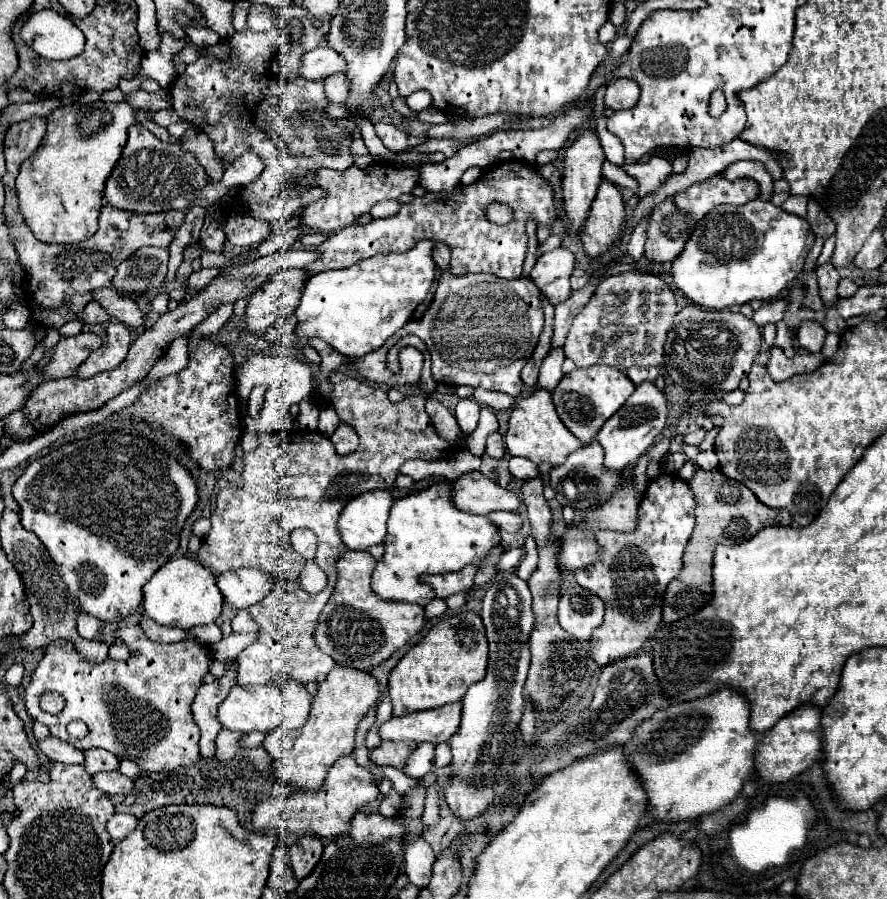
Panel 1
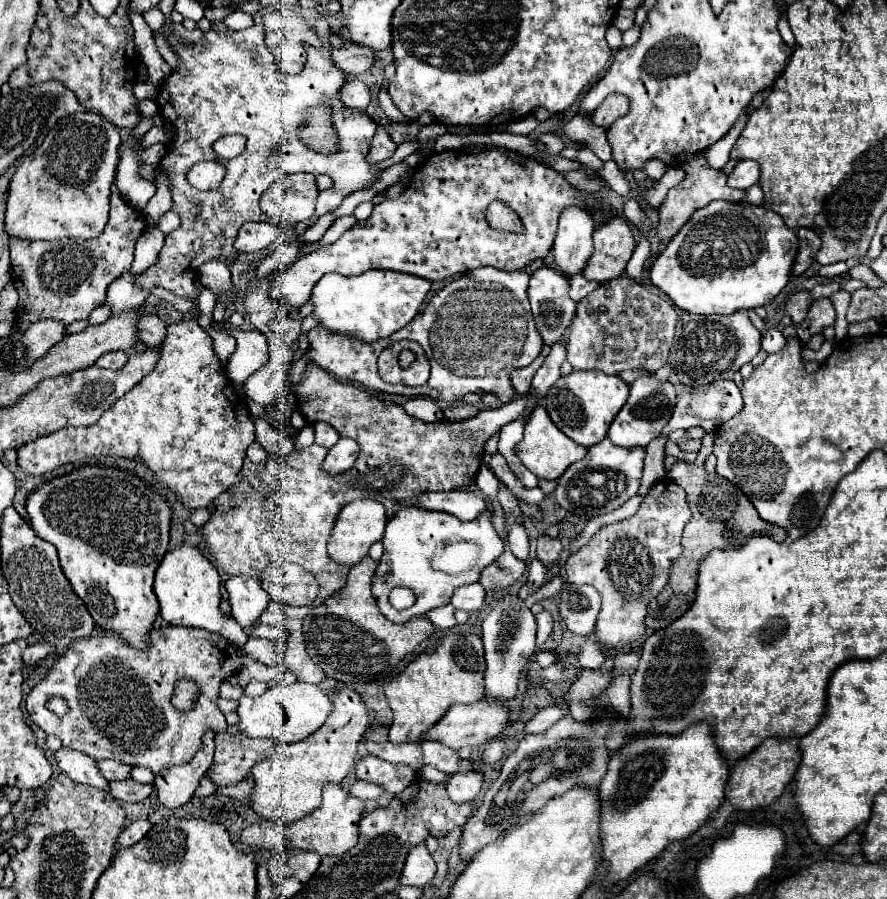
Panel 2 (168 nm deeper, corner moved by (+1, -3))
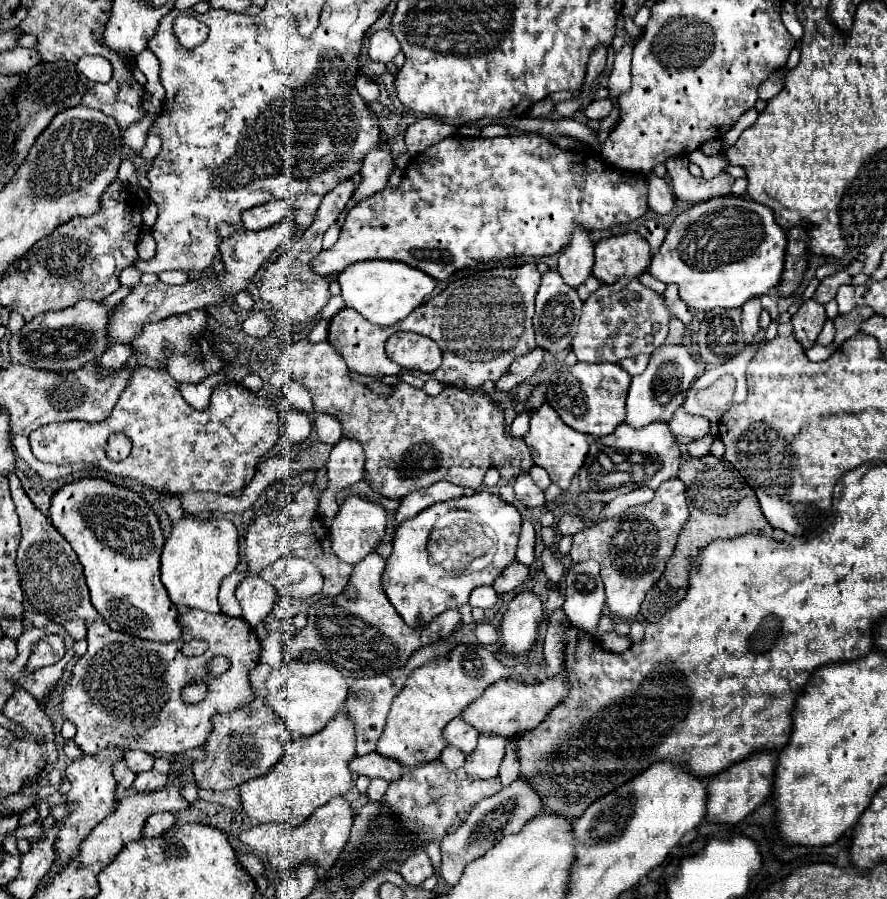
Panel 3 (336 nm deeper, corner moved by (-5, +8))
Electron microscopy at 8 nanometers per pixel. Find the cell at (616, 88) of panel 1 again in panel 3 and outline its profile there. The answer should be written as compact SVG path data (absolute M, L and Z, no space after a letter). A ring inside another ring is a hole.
M605 98L605 100L595 100L595 102L591 102L591 104L587 106L585 114L587 114L587 118L591 118L591 120L601 120L601 118L607 118L611 110L613 110L613 102L611 102L609 98Z

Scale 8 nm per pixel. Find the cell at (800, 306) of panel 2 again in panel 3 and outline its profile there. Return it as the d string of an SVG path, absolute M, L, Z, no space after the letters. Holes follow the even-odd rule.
M840 270L819 283L813 299L821 304L827 304L835 298L839 287L843 284L851 284L851 276L844 270Z

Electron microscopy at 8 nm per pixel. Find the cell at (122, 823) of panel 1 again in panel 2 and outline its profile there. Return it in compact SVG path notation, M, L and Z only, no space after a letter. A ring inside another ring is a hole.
M147 819L131 821L131 823L127 823L127 827L121 831L121 835L119 835L117 843L119 843L121 847L131 847L131 845L139 843L151 827L153 827L153 823L151 823L151 821L147 821Z

